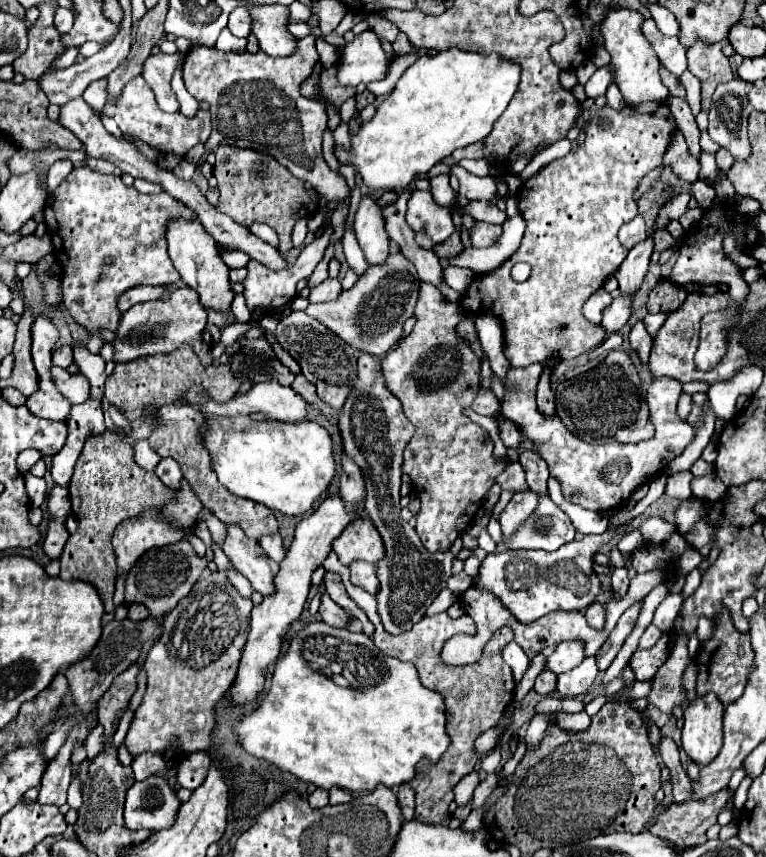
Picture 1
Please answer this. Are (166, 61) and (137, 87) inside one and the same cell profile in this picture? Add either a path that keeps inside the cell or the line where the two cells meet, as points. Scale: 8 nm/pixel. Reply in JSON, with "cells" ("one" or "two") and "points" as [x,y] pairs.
{"cells":"two","points":[[141,75],[148,83],[148,86],[152,88],[156,102],[158,102],[158,106],[164,112],[174,113],[179,109]]}

